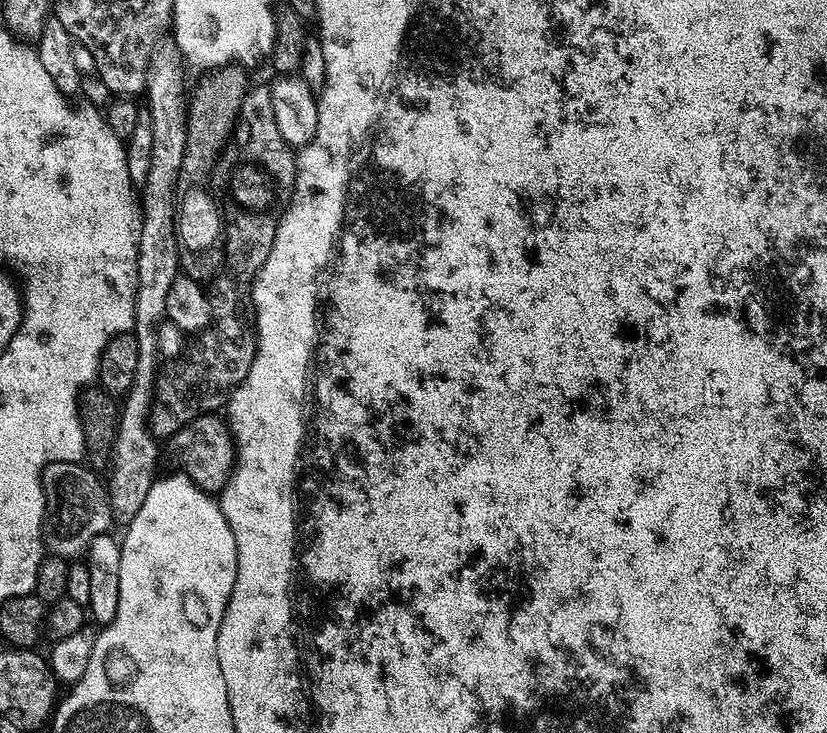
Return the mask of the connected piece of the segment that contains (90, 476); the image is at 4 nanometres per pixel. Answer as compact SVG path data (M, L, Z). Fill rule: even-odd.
M54 462L44 467L40 474L40 481L44 483L44 531L42 539L44 547L53 556L73 558L72 556L83 557L88 551L90 542L94 538L105 535L108 528L114 524L112 515L112 504L108 501L108 489L103 479L99 480L94 473L80 462Z

